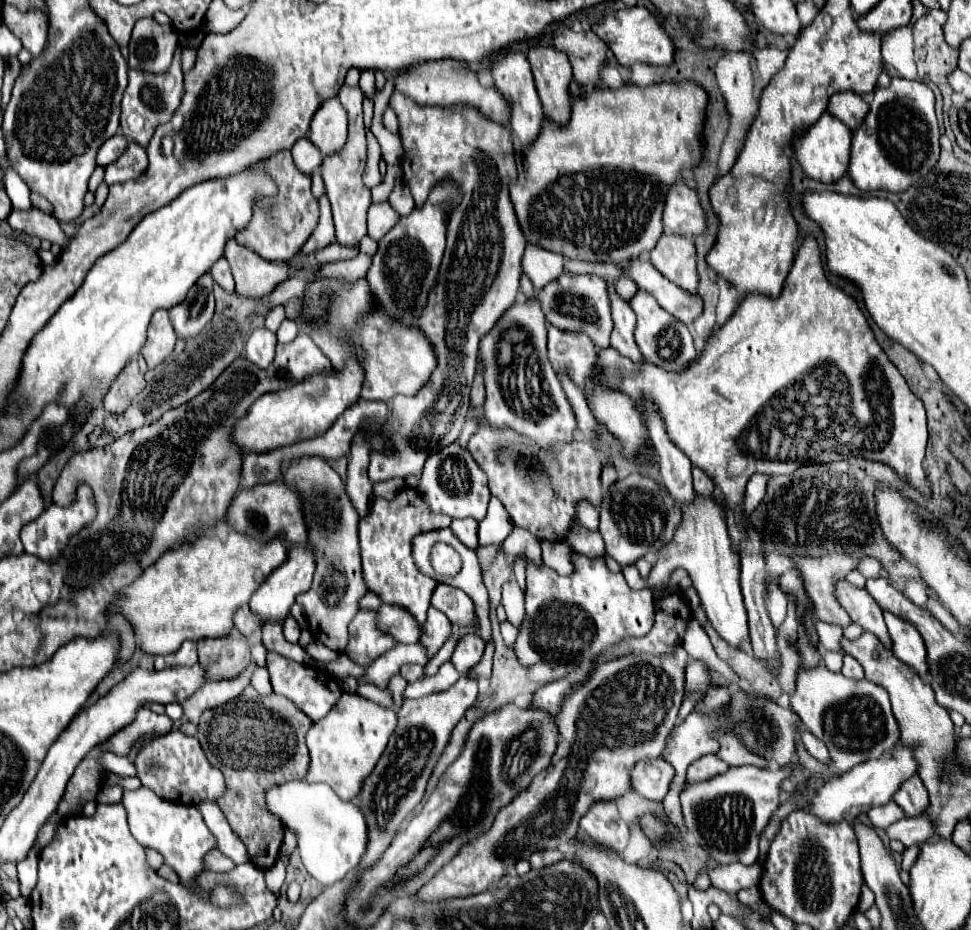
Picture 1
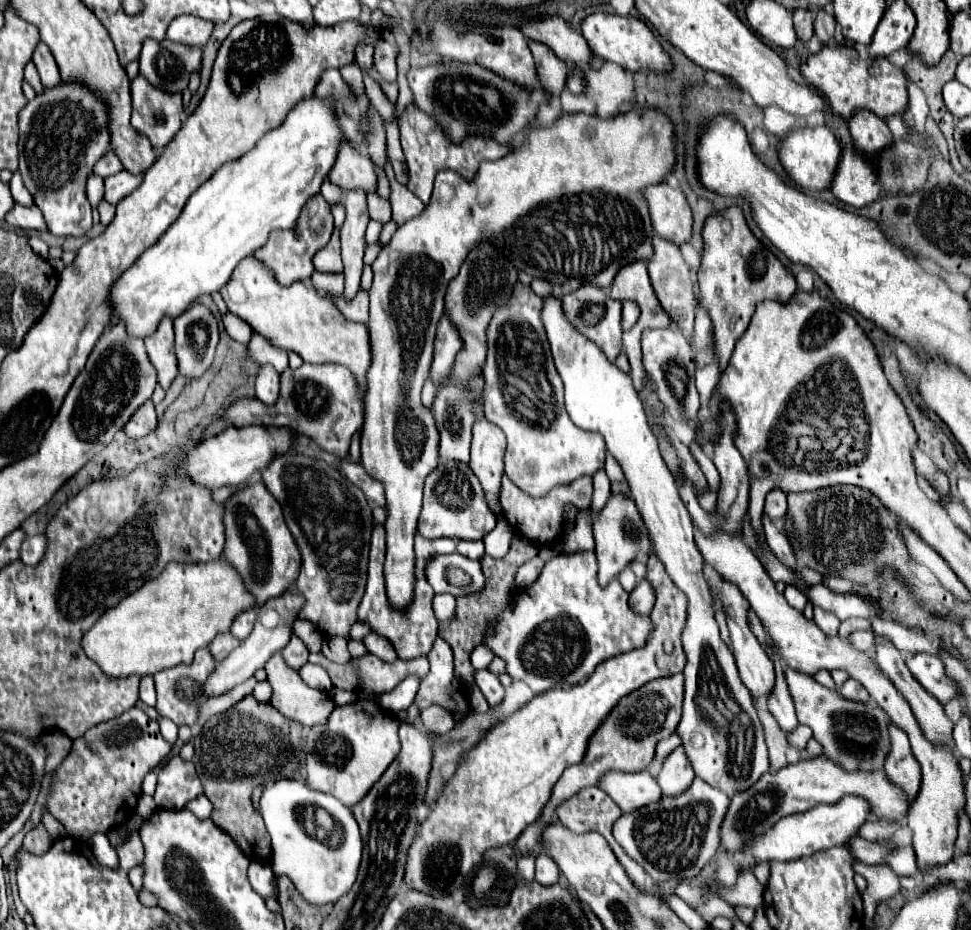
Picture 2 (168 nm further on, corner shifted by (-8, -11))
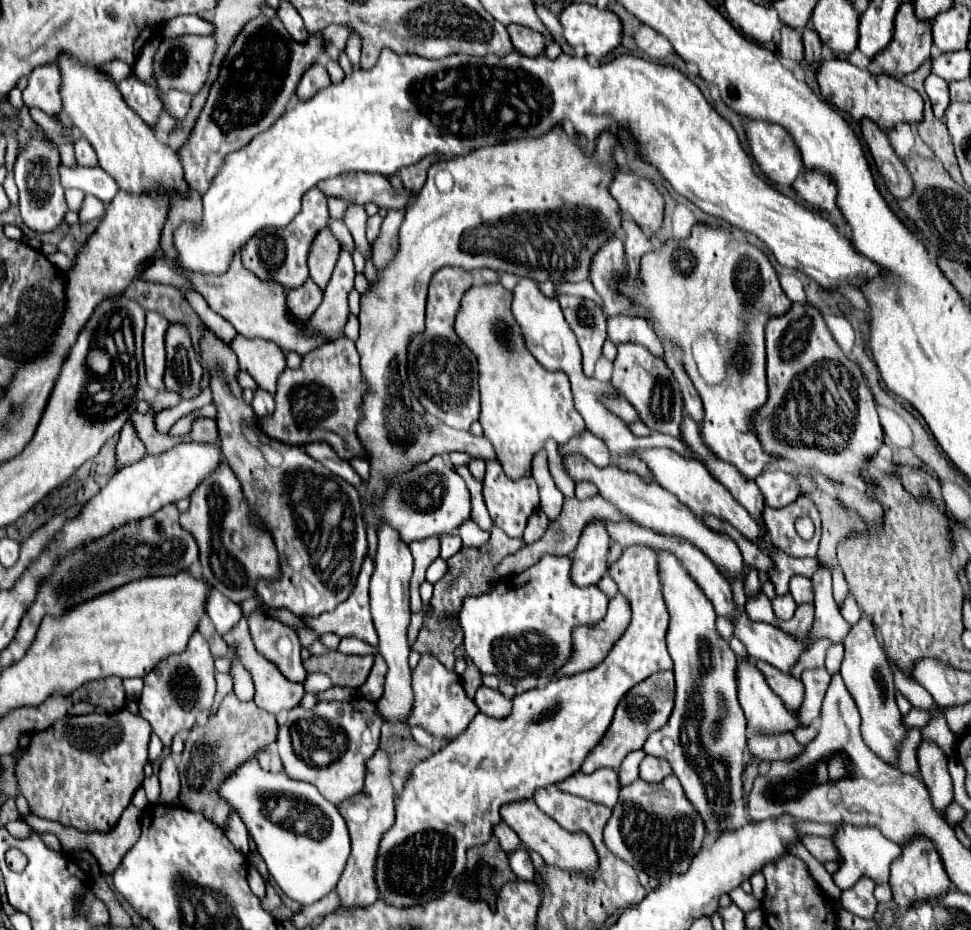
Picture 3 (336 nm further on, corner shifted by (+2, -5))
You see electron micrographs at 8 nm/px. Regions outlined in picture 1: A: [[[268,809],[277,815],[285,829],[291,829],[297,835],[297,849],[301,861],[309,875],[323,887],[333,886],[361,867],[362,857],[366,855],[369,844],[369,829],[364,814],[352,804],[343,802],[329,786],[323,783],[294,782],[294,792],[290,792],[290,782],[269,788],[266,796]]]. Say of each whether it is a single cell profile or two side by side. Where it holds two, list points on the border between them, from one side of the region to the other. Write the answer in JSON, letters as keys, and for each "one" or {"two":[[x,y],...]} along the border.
{"A":"one"}

